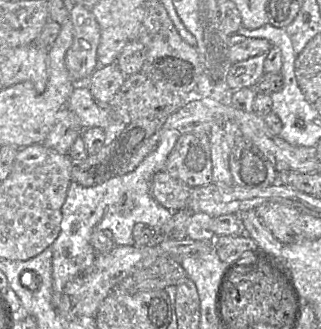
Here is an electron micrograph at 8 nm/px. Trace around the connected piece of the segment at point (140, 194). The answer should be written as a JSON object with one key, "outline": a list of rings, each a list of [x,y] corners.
{"outline":[[[177,129],[161,132],[155,148],[133,171],[125,175],[91,187],[71,181],[61,209],[60,232],[51,245],[52,304],[55,308],[61,301],[65,285],[95,260],[97,253],[90,244],[90,236],[94,231],[110,230],[117,246],[131,246],[135,245],[132,235],[135,224],[161,226],[172,217],[173,212],[153,198],[151,182],[155,173],[165,169],[168,155],[180,135]]]}

